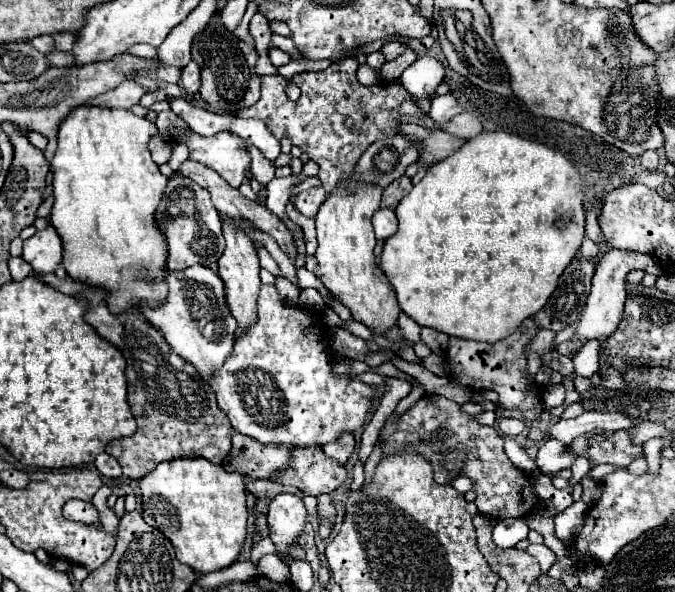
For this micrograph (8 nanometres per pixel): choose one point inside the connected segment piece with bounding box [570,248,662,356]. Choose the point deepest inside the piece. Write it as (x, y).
(600, 317)

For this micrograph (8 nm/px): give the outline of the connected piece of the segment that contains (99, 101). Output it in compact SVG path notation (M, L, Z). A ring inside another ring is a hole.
M124 80L118 88L92 98L86 104L96 104L96 106L108 106L108 108L126 108L126 106L136 106L140 98L146 94L146 88L134 80Z

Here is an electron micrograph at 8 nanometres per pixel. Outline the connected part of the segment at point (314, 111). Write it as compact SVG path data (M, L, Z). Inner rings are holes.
M344 58L342 62L330 64L326 70L296 74L292 82L302 90L296 102L282 96L286 94L288 80L282 76L272 76L266 82L266 86L270 88L264 86L264 98L260 94L260 100L254 106L248 106L238 112L240 118L264 120L272 128L276 138L288 136L292 144L296 144L302 152L306 152L310 160L314 160L320 166L318 178L328 194L332 188L336 188L340 178L346 172L350 172L350 168L354 168L354 162L358 162L362 152L372 142L396 134L394 128L398 126L398 116L400 116L398 104L410 98L410 94L404 92L400 82L384 82L382 86L378 84L362 86L356 80L356 70L358 70L358 60ZM304 110L308 112L308 116L304 116ZM326 134L328 138L320 138Z

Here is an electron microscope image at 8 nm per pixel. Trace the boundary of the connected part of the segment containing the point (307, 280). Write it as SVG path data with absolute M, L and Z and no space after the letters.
M301 267L296 271L298 284L301 289L315 288L318 289L323 297L328 296L328 290L324 287L323 283L314 275L314 273Z

